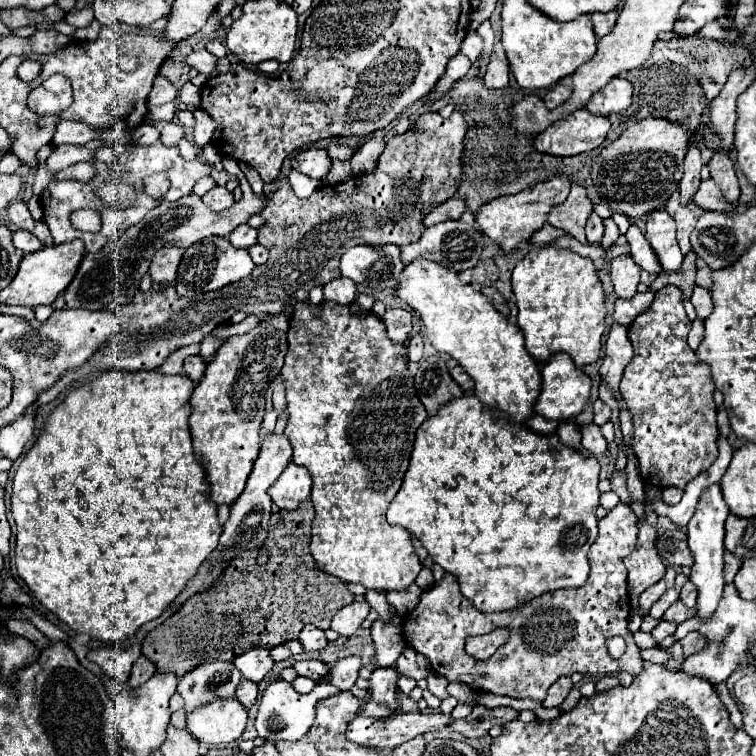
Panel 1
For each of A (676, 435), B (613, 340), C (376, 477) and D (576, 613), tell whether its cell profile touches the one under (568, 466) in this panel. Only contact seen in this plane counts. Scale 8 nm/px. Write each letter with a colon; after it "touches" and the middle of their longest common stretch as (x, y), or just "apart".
A: apart
B: apart
C: touches (401, 485)
D: touches (534, 598)

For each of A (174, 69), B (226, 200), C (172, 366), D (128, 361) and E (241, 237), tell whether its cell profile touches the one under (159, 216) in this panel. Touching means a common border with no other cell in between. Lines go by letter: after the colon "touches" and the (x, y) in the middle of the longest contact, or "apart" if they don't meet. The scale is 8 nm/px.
A: apart
B: touches (214, 210)
C: apart
D: touches (125, 304)
E: touches (235, 228)

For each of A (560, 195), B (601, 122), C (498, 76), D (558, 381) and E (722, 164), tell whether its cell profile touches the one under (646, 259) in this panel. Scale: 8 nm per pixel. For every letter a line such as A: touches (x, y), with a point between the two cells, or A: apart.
A: apart
B: apart
C: apart
D: apart
E: apart

